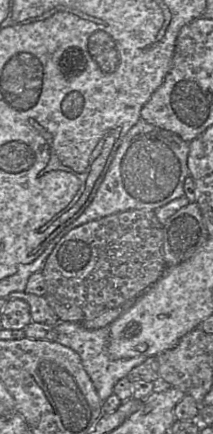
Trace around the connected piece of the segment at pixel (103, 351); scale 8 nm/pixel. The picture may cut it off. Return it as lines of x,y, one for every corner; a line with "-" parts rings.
59,320
54,327
57,332
57,342
79,354
82,364
90,376
101,401
105,401
113,394
114,386
120,379
126,378
134,367
148,358
145,355
141,355
129,359
112,359
108,354
109,326
90,330
85,328
81,322

